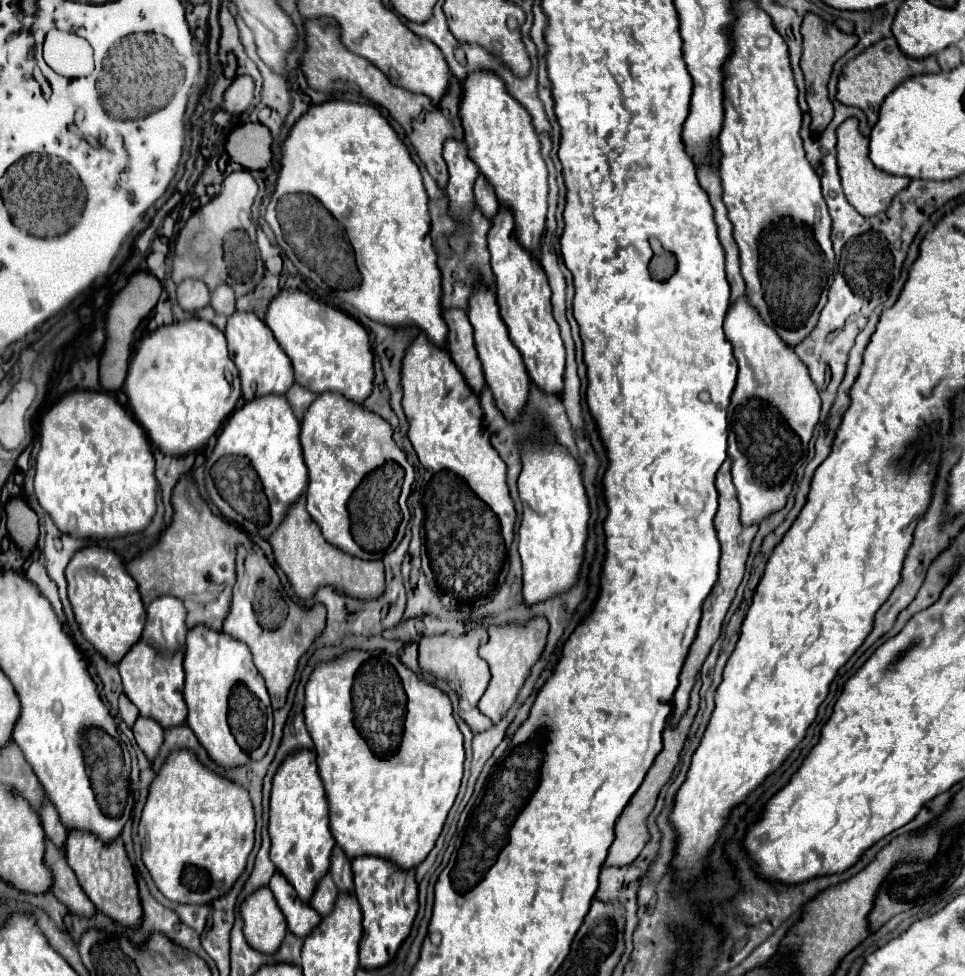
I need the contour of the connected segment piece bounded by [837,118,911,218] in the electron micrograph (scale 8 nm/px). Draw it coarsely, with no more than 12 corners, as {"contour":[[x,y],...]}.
{"contour":[[859,122],[837,128],[847,202],[865,218],[887,210],[911,182],[869,160]]}

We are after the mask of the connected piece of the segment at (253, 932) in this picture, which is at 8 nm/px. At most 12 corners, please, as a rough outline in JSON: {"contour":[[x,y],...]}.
{"contour":[[269,888],[241,906],[251,948],[275,954],[287,922]]}

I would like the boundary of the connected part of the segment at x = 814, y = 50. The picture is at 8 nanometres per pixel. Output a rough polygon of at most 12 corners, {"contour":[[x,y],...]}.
{"contour":[[819,16],[801,24],[811,134],[833,118],[827,82],[857,36]]}

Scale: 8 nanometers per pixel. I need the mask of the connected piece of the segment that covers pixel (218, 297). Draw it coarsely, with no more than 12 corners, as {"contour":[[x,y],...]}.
{"contour":[[227,284],[211,292],[211,308],[233,316],[235,294]]}

